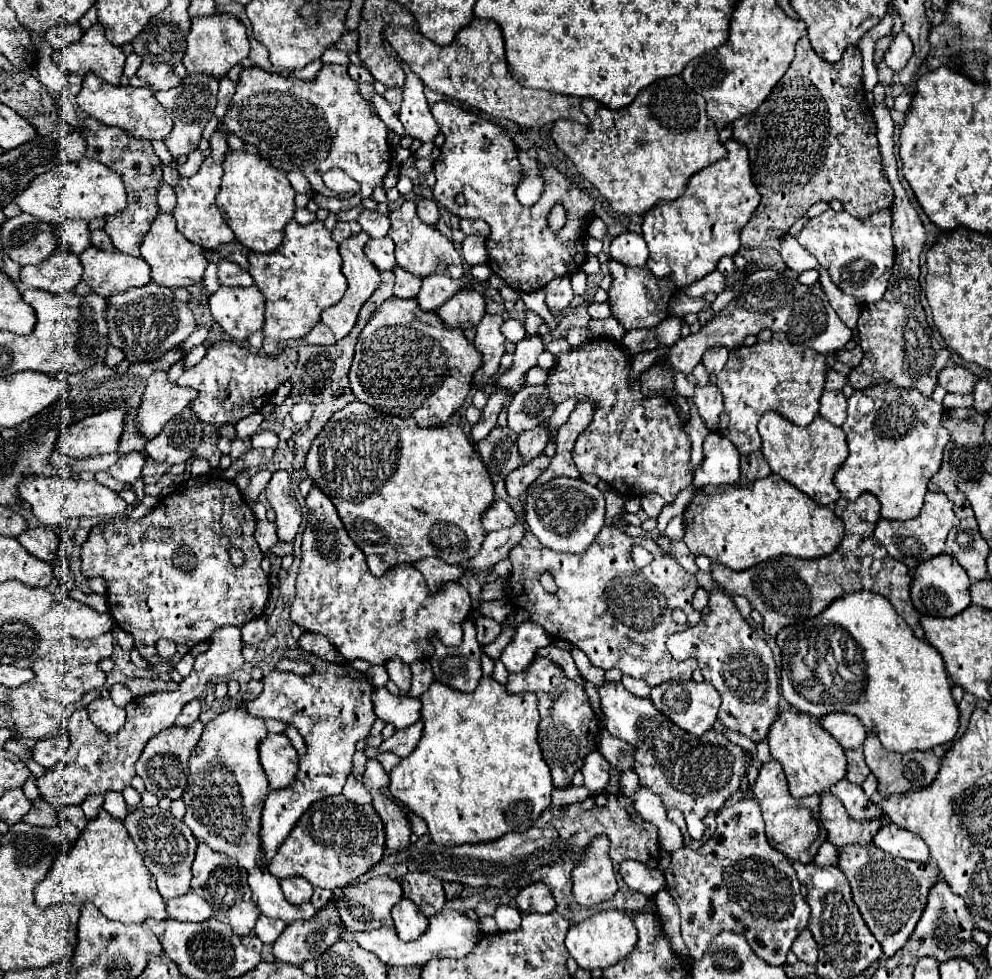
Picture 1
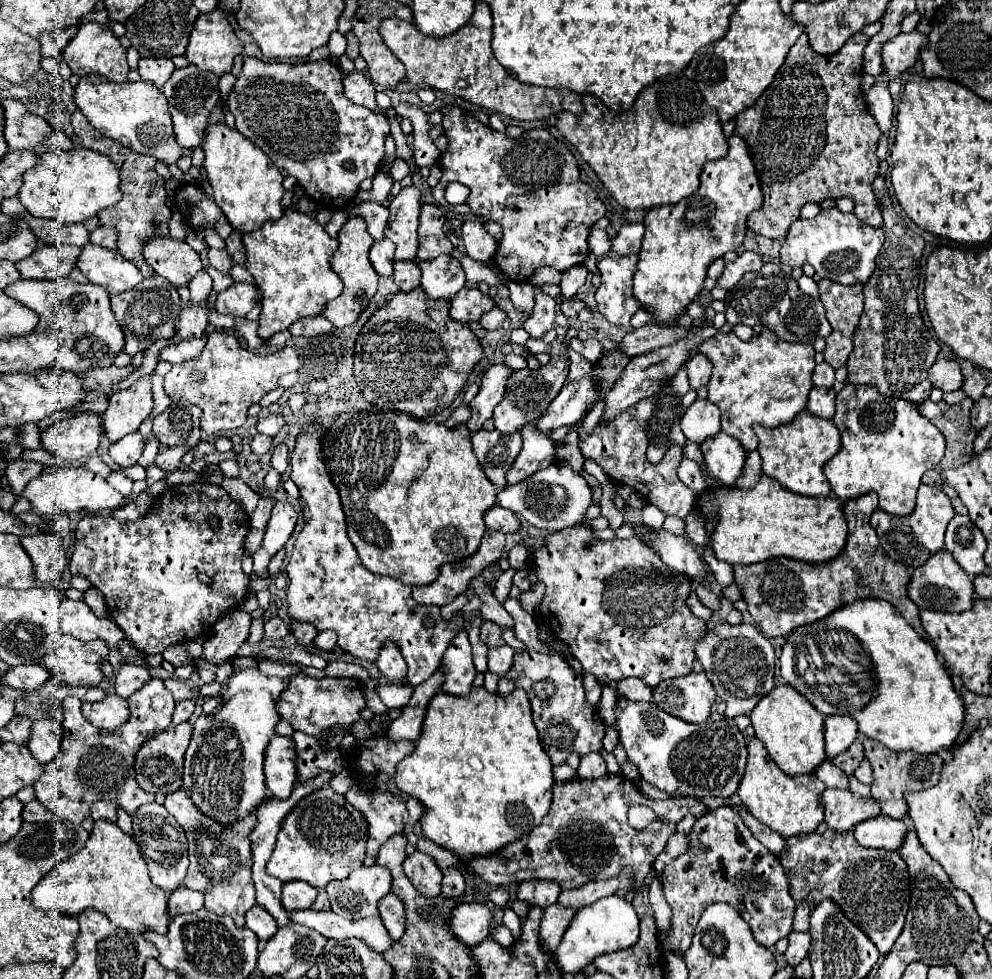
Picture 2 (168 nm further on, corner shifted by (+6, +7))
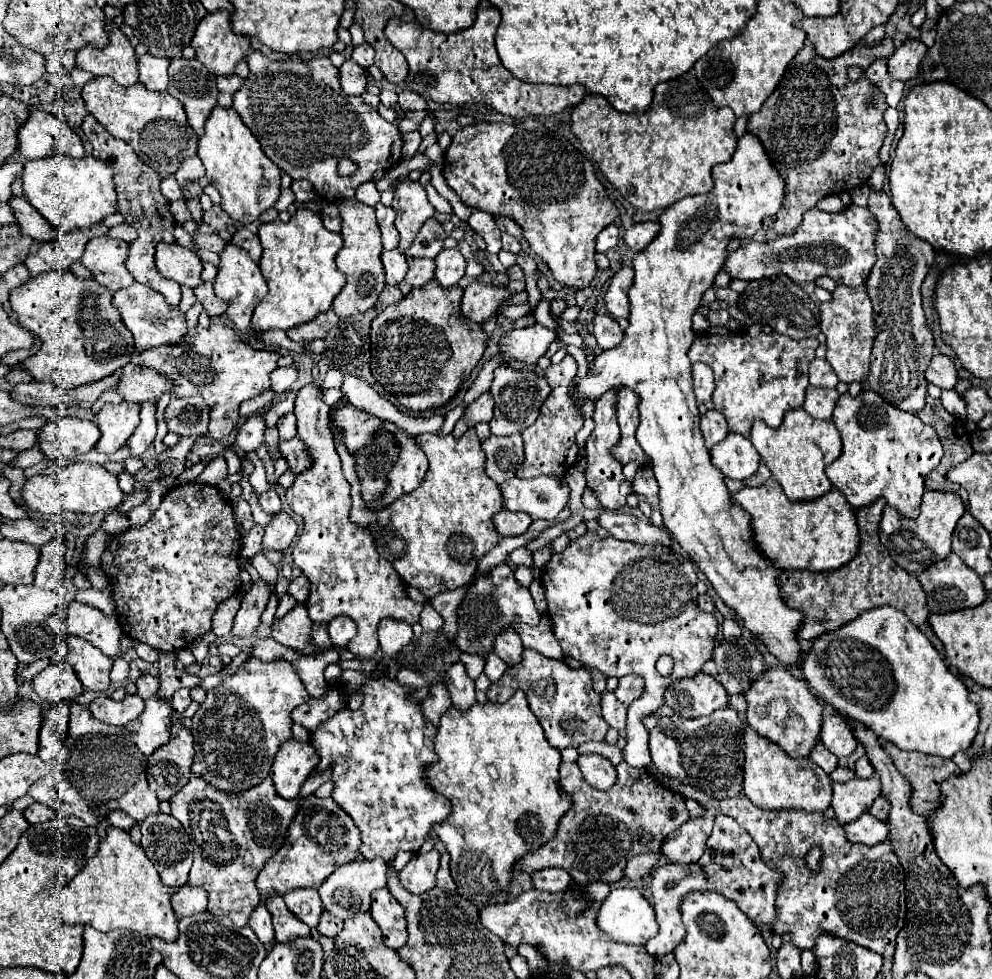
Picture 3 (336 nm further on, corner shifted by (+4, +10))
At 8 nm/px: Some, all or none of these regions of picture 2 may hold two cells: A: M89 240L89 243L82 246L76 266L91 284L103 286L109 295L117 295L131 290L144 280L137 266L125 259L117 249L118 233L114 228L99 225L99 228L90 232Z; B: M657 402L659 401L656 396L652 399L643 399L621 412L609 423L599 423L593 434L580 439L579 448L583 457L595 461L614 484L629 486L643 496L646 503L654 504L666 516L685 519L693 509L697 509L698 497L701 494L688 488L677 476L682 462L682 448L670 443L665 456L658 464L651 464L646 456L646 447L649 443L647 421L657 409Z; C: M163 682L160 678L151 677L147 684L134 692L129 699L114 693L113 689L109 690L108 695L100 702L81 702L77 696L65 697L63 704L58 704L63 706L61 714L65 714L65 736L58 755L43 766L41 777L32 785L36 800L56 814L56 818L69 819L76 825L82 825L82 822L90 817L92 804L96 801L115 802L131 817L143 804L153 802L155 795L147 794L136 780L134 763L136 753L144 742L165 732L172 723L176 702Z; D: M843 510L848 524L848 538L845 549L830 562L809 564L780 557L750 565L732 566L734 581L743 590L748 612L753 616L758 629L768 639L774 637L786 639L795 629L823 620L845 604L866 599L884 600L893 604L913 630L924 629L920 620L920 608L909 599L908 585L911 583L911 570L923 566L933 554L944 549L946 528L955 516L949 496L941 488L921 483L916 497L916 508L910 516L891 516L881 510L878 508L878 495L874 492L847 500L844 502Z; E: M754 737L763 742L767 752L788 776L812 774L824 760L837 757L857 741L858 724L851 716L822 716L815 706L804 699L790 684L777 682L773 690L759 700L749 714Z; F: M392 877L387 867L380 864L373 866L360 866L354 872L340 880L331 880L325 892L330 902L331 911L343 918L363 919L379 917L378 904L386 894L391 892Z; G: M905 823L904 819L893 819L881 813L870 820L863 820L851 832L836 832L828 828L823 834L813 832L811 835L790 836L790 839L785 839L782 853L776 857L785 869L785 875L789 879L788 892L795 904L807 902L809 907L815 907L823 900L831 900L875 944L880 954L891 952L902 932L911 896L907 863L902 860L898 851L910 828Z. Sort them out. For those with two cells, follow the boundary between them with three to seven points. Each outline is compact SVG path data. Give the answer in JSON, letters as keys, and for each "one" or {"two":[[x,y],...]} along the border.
{"A":{"two":[[90,242],[103,246],[116,249]]},"B":"one","C":{"two":[[128,699],[128,717],[112,729],[98,728],[88,721],[80,710],[82,702]]},"D":{"two":[[878,509],[870,516],[869,525],[876,533],[880,547],[893,560],[910,570]]},"E":{"two":[[824,717],[823,736],[826,758]]},"F":"one","G":{"two":[[854,831],[854,839],[863,846],[897,851]]}}

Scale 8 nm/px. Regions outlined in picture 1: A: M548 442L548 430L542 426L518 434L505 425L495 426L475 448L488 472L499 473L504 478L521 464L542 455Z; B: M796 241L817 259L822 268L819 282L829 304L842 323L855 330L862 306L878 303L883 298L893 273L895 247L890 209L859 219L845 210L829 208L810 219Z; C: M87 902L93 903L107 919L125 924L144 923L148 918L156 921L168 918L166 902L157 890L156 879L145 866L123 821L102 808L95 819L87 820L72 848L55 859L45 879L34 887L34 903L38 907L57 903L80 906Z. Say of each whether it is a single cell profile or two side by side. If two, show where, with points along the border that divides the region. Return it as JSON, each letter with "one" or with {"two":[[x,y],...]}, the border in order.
{"A":{"two":[[518,434],[517,450],[522,463]]},"B":{"two":[[821,269],[827,273],[827,277],[839,289],[850,294],[862,305]]},"C":"one"}

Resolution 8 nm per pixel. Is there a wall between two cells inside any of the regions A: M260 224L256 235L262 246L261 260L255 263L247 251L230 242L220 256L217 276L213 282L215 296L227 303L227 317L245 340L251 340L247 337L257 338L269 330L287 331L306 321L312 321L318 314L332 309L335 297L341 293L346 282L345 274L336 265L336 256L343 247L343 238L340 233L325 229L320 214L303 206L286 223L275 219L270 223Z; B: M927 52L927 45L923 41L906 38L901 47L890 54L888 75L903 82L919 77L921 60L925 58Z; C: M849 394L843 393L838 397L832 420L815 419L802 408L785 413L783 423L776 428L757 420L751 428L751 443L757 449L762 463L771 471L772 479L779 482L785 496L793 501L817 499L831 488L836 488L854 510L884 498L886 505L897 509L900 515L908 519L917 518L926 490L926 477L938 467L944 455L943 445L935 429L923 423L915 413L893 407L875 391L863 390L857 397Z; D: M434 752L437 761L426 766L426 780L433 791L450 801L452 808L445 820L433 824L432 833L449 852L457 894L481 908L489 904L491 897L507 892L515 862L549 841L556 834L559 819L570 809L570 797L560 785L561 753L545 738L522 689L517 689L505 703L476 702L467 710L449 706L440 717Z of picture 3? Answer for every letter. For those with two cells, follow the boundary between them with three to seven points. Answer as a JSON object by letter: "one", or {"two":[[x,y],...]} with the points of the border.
{"A":{"two":[[258,263],[267,291],[256,304],[250,325],[259,334]]},"B":"one","C":{"two":[[832,419],[841,438],[840,454],[825,469],[825,474],[833,487]]},"D":"one"}

